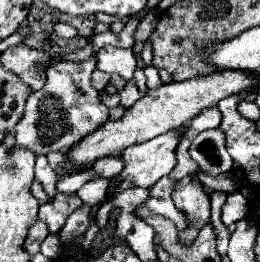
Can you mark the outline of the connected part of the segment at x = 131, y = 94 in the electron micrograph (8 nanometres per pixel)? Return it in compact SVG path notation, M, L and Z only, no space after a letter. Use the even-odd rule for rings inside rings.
M129 80L123 90L115 90L115 88L111 86L111 88L107 88L107 92L109 92L109 94L119 94L123 108L131 108L131 106L139 100L139 96L141 96L139 90L137 90L137 86L135 86L135 80Z

